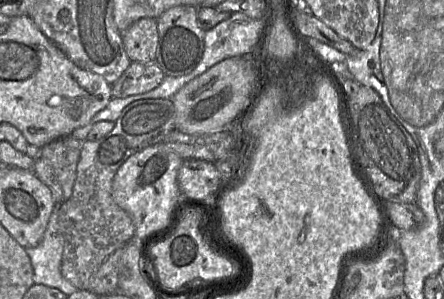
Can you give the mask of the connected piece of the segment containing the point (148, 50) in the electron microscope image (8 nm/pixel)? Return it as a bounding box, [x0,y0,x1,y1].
[122,18,159,62]

